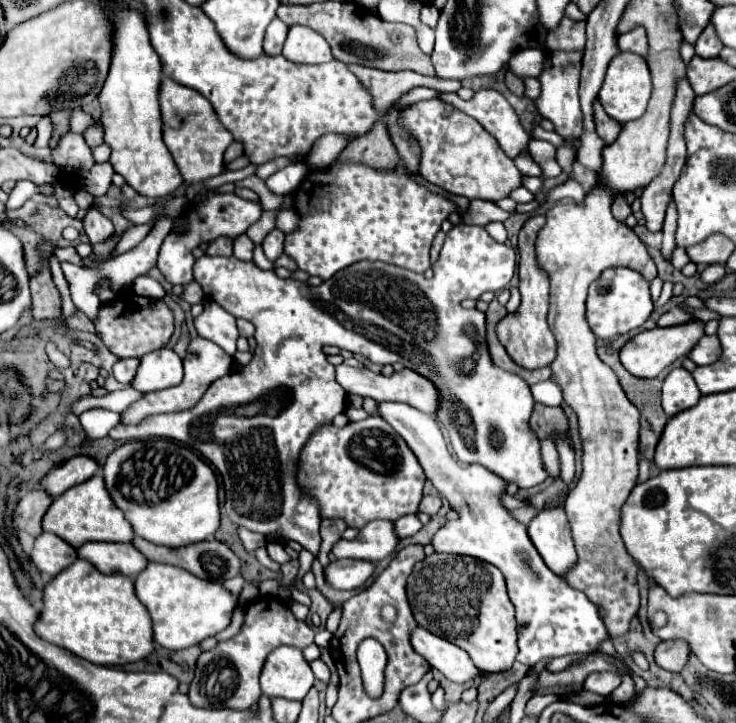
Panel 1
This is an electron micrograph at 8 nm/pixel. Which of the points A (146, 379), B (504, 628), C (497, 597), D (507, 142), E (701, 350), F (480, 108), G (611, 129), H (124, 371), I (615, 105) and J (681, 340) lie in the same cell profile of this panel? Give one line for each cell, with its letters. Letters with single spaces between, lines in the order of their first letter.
A
B C
D F
E
G
H
I
J

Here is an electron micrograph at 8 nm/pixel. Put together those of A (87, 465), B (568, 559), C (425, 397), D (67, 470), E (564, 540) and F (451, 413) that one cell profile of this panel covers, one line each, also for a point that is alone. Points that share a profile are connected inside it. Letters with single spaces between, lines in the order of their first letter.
A D
B E
C
F

